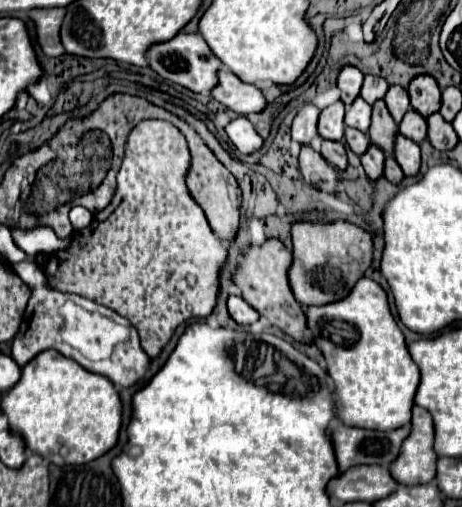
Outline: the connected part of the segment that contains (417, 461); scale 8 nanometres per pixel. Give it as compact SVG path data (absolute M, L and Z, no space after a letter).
M414 407L412 433L404 441L404 453L396 459L390 473L402 485L432 483L436 479L436 461L440 455L434 451L434 421L428 409Z

